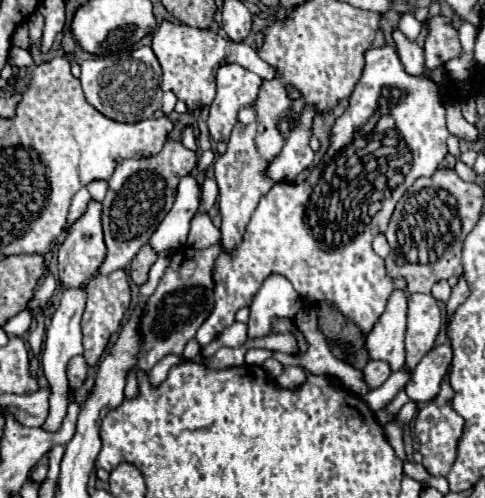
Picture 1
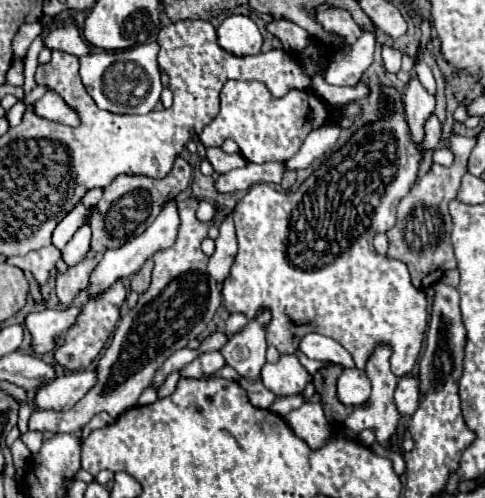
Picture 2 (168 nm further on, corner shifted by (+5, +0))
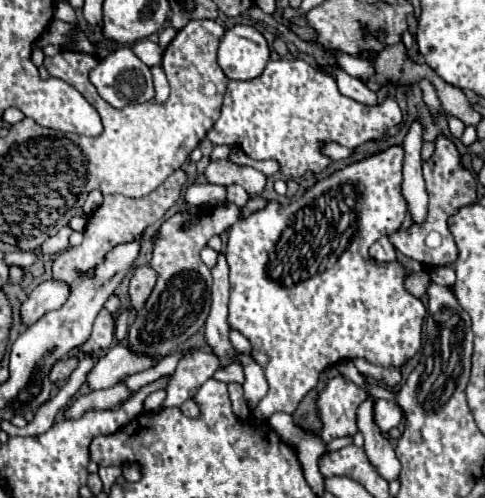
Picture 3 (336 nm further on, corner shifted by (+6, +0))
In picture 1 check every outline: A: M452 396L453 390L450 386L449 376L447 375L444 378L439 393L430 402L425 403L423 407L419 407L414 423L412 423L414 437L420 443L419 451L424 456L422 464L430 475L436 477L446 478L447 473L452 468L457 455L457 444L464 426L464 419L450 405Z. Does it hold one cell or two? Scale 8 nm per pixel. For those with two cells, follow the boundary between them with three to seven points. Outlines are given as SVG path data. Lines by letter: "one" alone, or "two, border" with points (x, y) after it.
A: one

